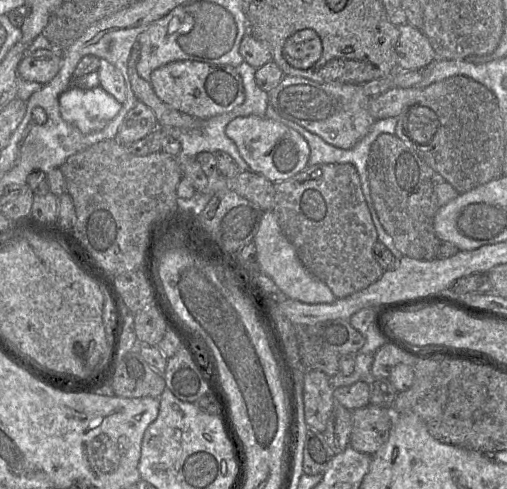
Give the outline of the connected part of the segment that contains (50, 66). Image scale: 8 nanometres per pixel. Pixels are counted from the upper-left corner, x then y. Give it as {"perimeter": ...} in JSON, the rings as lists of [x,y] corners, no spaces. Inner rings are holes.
{"perimeter":[[[39,49],[24,55],[18,64],[17,74],[24,80],[45,85],[56,76],[60,67],[61,57],[56,49]]]}

